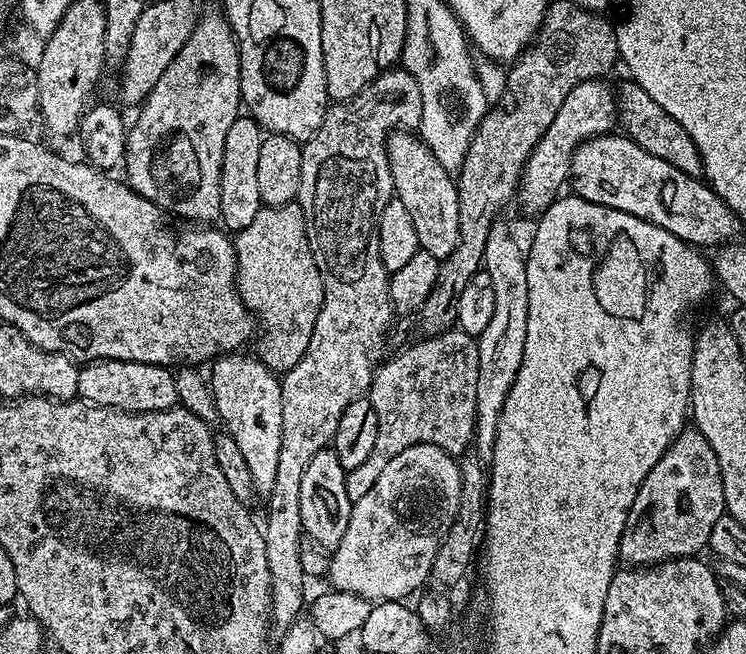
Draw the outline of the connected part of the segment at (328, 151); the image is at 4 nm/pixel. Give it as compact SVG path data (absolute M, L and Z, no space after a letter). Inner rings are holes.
M393 66L385 68L379 76L374 77L352 100L333 103L329 107L328 113L324 115L322 126L318 126L316 133L303 145L302 182L300 183L296 200L304 215L310 250L314 254L314 262L318 266L320 277L324 283L324 297L322 298L322 306L318 314L318 322L314 322L314 334L310 334L310 346L306 346L306 354L302 354L300 361L289 372L283 373L280 381L280 389L282 390L282 450L278 453L278 474L274 477L274 490L266 497L268 513L265 514L264 520L262 519L262 531L266 542L266 566L270 566L270 582L272 583L270 628L276 634L283 634L297 621L299 615L297 613L304 604L304 583L306 583L306 577L299 557L299 540L304 536L304 527L302 526L302 474L306 470L306 466L310 466L310 458L314 458L314 454L325 451L333 443L338 430L338 422L342 418L342 410L346 410L346 406L350 406L350 402L361 399L368 389L371 388L372 377L378 367L376 351L383 346L384 335L387 334L388 327L392 324L392 316L394 317L392 299L388 289L388 277L390 274L382 262L382 254L380 253L380 215L384 213L388 203L394 199L387 143L389 135L397 130L419 129L421 118L422 93L418 90L418 82L414 82L412 75L403 66Z

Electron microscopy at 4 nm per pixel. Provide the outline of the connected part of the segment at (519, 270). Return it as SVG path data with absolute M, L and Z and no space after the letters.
M494 222L486 234L486 250L482 271L494 286L494 314L486 330L477 337L478 381L475 398L475 428L473 430L474 450L479 458L488 462L492 459L494 439L497 437L498 418L509 394L518 367L522 364L522 350L526 350L526 318L530 318L530 286L526 286L525 249L506 225Z

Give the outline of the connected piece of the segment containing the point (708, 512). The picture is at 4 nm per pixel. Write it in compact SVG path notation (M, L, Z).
M695 426L685 427L672 439L672 445L661 454L658 462L654 462L650 474L646 474L634 498L634 506L630 506L628 511L626 526L620 539L619 559L628 566L655 566L666 560L696 556L708 548L710 530L714 530L714 522L718 522L718 518L725 514L722 470L718 466L718 458L714 458L710 442L702 438Z

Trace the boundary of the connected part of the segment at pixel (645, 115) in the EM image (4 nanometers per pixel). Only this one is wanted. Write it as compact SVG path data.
M635 82L627 83L616 92L616 115L623 135L642 146L642 150L654 154L654 158L670 162L670 166L682 170L682 174L693 178L703 177L704 163L690 134L686 134L686 130L682 130L682 126L678 126L678 122L674 122L674 118L670 118L670 114L666 114L666 110L662 110L662 106L658 106L658 102L654 102L654 98L650 98L650 94L642 90L642 86Z

